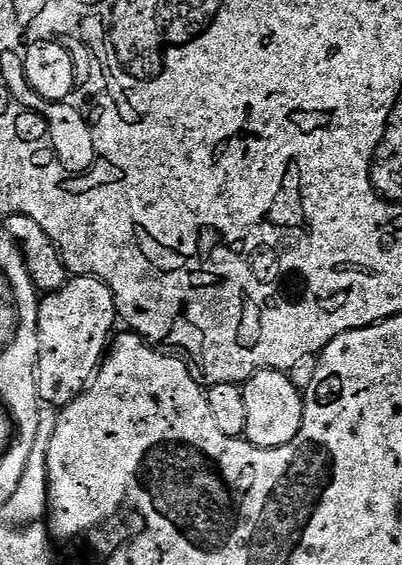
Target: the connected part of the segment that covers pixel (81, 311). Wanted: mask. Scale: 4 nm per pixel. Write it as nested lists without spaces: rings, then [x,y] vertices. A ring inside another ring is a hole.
[[[71,276],[64,288],[39,300],[36,387],[43,406],[67,405],[84,392],[108,352],[114,321],[116,325],[114,293],[98,277]]]

